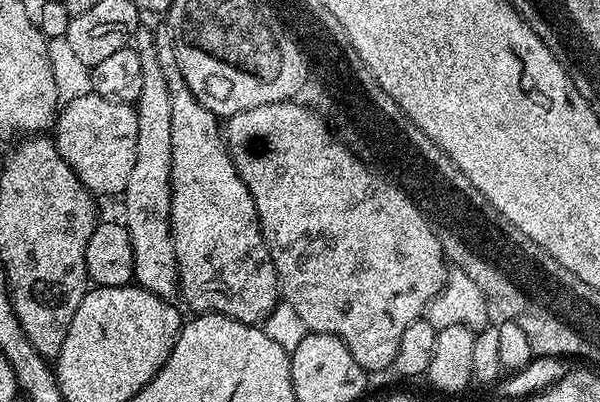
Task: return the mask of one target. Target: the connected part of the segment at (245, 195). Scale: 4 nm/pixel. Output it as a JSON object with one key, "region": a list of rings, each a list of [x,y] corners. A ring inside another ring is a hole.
{"region":[[[169,25],[153,27],[154,47],[158,49],[160,68],[168,80],[172,96],[172,176],[170,188],[174,192],[174,208],[170,231],[174,237],[174,251],[178,265],[180,298],[194,309],[195,315],[223,314],[249,326],[265,323],[280,301],[278,273],[258,223],[252,192],[244,184],[230,150],[226,147],[224,126],[217,114],[212,113],[188,88],[180,72],[178,54],[174,50],[174,31]]]}

